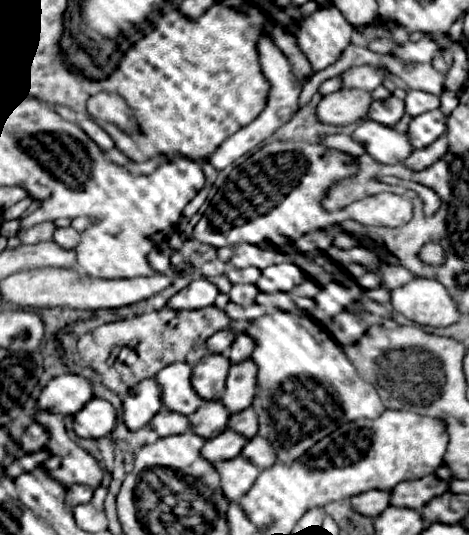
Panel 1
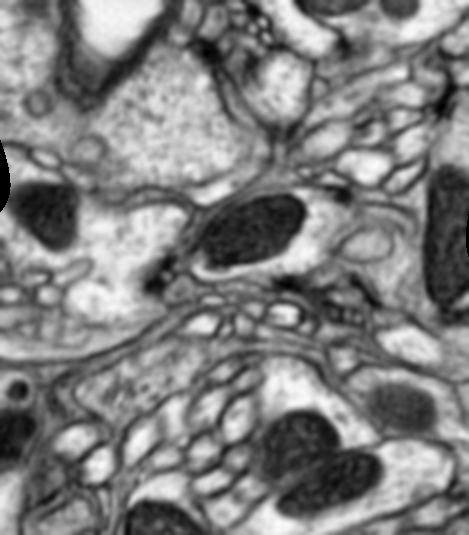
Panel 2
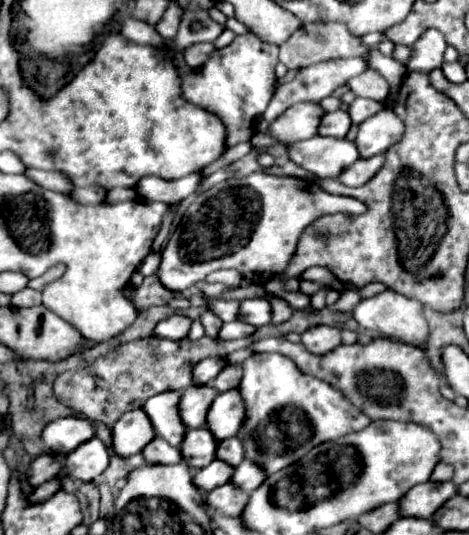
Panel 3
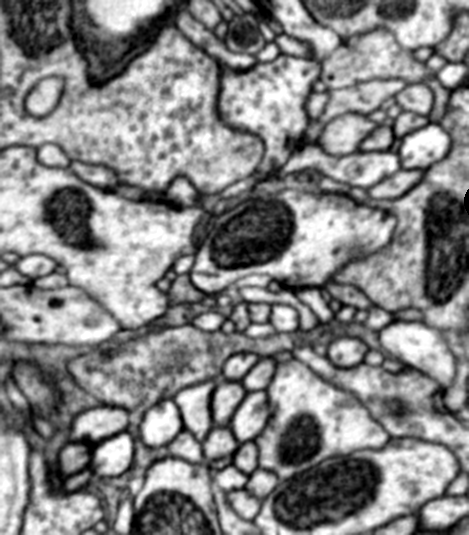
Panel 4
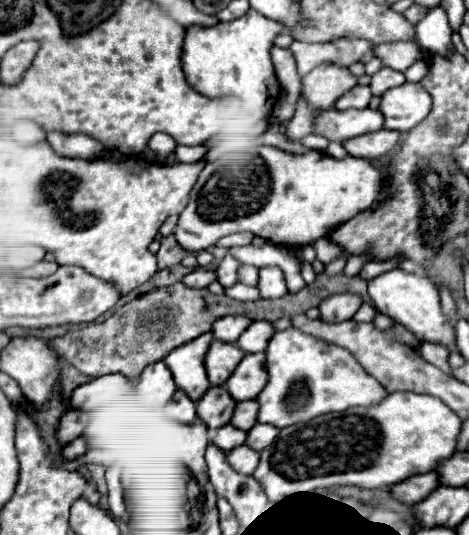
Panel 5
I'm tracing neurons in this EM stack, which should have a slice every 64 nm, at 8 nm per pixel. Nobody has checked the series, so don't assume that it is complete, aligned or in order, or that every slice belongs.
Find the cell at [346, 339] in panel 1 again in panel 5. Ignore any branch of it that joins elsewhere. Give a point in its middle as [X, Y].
[336, 309]

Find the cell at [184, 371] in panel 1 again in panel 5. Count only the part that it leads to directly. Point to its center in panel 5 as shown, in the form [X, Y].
[188, 366]

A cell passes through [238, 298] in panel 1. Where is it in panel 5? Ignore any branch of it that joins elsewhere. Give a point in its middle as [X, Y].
[227, 274]

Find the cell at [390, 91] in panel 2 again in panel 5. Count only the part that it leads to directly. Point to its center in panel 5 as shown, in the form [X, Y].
[399, 57]

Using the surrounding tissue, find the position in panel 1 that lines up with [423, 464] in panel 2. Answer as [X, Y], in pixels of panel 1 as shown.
[419, 440]

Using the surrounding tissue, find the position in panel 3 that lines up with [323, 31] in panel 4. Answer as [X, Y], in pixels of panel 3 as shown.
[279, 10]

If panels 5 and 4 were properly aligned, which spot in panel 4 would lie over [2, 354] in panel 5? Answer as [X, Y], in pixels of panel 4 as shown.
[11, 371]

